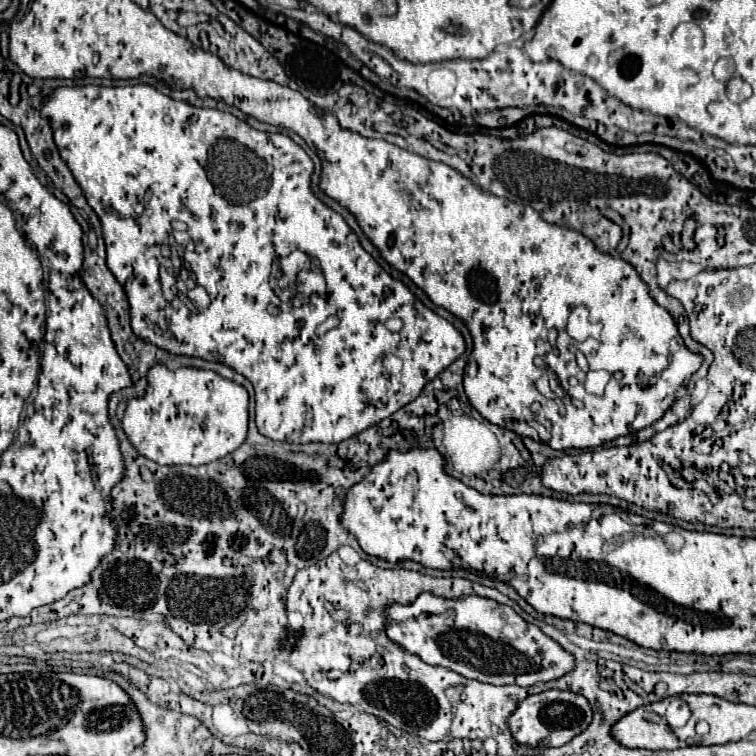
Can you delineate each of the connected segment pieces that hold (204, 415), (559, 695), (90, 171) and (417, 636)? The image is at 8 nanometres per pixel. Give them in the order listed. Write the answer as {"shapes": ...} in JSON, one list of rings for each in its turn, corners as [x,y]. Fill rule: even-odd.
{"shapes":[[[[154,364],[152,368],[148,368],[146,380],[146,392],[140,398],[126,402],[122,428],[130,444],[148,460],[156,464],[202,466],[234,452],[240,444],[244,444],[248,432],[248,392],[244,386],[236,384],[234,380],[222,378],[212,370],[182,366],[172,372],[166,368],[166,364]]],[[[546,690],[524,698],[510,714],[506,724],[512,732],[512,738],[518,744],[542,748],[542,746],[566,744],[568,740],[572,740],[572,736],[580,734],[590,724],[590,720],[592,720],[592,710],[588,706],[588,700],[584,700],[584,696],[564,690]]],[[[136,84],[136,86],[82,86],[82,88],[58,88],[54,90],[52,98],[44,104],[41,110],[42,116],[50,118],[52,130],[54,130],[54,142],[60,150],[62,160],[68,164],[68,168],[72,170],[76,182],[80,184],[80,188],[84,190],[84,196],[88,200],[88,204],[92,206],[92,210],[98,214],[100,222],[102,222],[102,234],[104,234],[104,242],[106,242],[106,252],[108,252],[108,268],[112,270],[112,274],[116,276],[116,280],[122,284],[128,302],[130,302],[130,314],[132,314],[132,330],[136,336],[156,344],[158,348],[170,350],[174,354],[188,354],[188,356],[200,356],[212,362],[224,362],[228,366],[232,366],[236,372],[244,374],[256,392],[256,426],[260,430],[260,434],[264,434],[266,438],[272,440],[288,440],[288,442],[296,442],[296,444],[304,444],[304,442],[342,442],[362,430],[366,430],[368,426],[374,426],[376,422],[380,422],[382,418],[394,414],[396,410],[400,410],[402,406],[406,406],[408,402],[412,402],[420,390],[424,388],[426,382],[430,382],[432,378],[436,378],[448,364],[452,364],[462,352],[464,352],[464,338],[462,334],[444,318],[440,318],[438,314],[434,314],[432,310],[428,310],[422,302],[418,302],[410,290],[390,278],[390,274],[386,274],[376,262],[374,258],[360,246],[358,236],[352,236],[352,230],[348,228],[348,224],[344,222],[344,218],[340,214],[336,214],[334,210],[330,210],[328,206],[324,206],[310,190],[310,174],[312,174],[312,160],[308,158],[308,154],[296,144],[292,142],[288,136],[284,134],[270,134],[270,132],[260,132],[250,128],[244,120],[236,118],[234,114],[228,112],[220,112],[220,110],[210,110],[210,108],[194,108],[188,106],[186,102],[178,102],[172,100],[168,96],[164,96],[162,92],[154,90],[152,86],[146,84]],[[164,220],[182,220],[188,226],[188,240],[194,242],[194,252],[184,252],[184,260],[190,264],[192,272],[196,274],[196,282],[200,286],[206,288],[212,304],[206,310],[190,310],[184,302],[180,300],[164,300],[162,292],[160,292],[160,282],[158,282],[158,264],[150,262],[146,252],[154,252],[154,248],[158,248],[152,240],[152,234],[164,232]],[[292,250],[302,250],[310,256],[314,256],[316,260],[320,260],[322,272],[328,280],[328,296],[312,296],[308,304],[302,304],[300,308],[294,308],[292,304],[284,304],[268,286],[268,276],[270,276],[270,266],[272,260],[276,256],[288,256]],[[164,312],[164,322],[166,326],[160,326],[156,320],[160,318],[158,314]],[[328,316],[338,316],[340,324],[334,330],[328,330],[326,334],[318,336],[316,334],[316,326],[322,324]],[[398,318],[402,320],[402,328],[392,332],[386,322]],[[394,356],[402,366],[400,370],[386,370],[386,358]]],[[[422,592],[410,604],[390,604],[386,606],[386,636],[396,642],[402,650],[416,654],[430,666],[450,668],[466,678],[474,678],[488,684],[518,684],[532,686],[536,682],[548,682],[564,676],[574,668],[572,656],[552,638],[540,632],[538,626],[524,622],[510,606],[498,604],[482,596],[462,596],[462,598],[442,598],[432,592]]]]}

